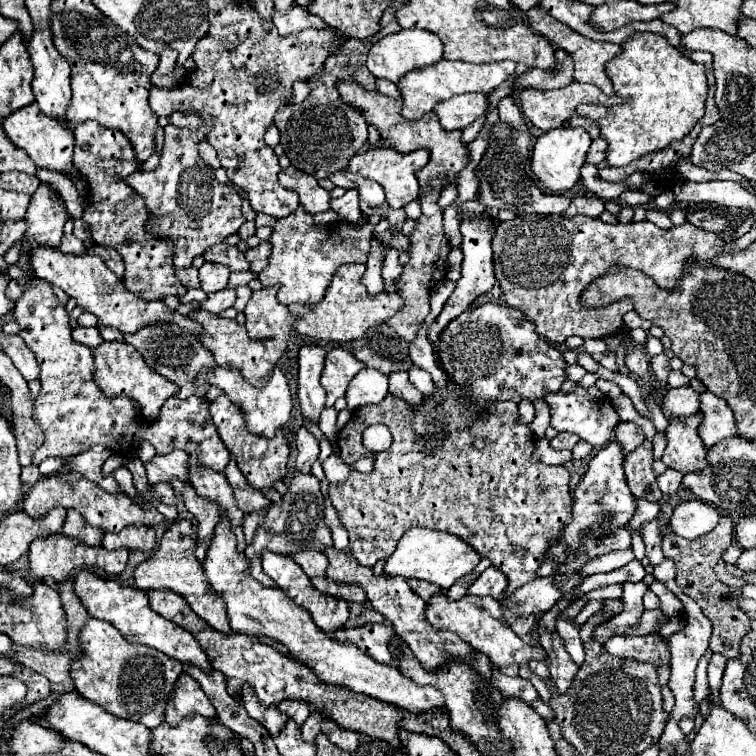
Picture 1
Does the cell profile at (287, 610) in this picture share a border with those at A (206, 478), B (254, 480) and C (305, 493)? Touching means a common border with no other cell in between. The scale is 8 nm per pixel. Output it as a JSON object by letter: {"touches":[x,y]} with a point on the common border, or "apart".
{"A":{"touches":[231,529]},"B":"apart","C":{"touches":[253,576]}}

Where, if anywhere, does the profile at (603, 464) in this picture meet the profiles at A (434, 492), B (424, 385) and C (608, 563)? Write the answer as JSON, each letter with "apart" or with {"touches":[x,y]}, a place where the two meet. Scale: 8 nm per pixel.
{"A":{"touches":[571,518]},"B":"apart","C":{"touches":[581,568]}}

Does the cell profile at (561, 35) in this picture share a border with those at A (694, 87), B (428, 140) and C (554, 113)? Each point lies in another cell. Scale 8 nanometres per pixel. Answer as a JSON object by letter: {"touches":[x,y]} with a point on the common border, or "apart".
{"A":{"touches":[607,74]},"B":"apart","C":{"touches":[601,90]}}

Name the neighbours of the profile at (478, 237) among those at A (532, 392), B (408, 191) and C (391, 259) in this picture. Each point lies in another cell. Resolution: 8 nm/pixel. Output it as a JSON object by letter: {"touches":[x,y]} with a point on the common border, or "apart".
{"A":{"touches":[447,326]},"B":"apart","C":"apart"}

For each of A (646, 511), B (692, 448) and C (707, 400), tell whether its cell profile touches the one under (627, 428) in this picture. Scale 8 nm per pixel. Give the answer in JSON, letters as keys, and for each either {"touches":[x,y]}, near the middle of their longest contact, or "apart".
{"A":"apart","B":"apart","C":"apart"}

